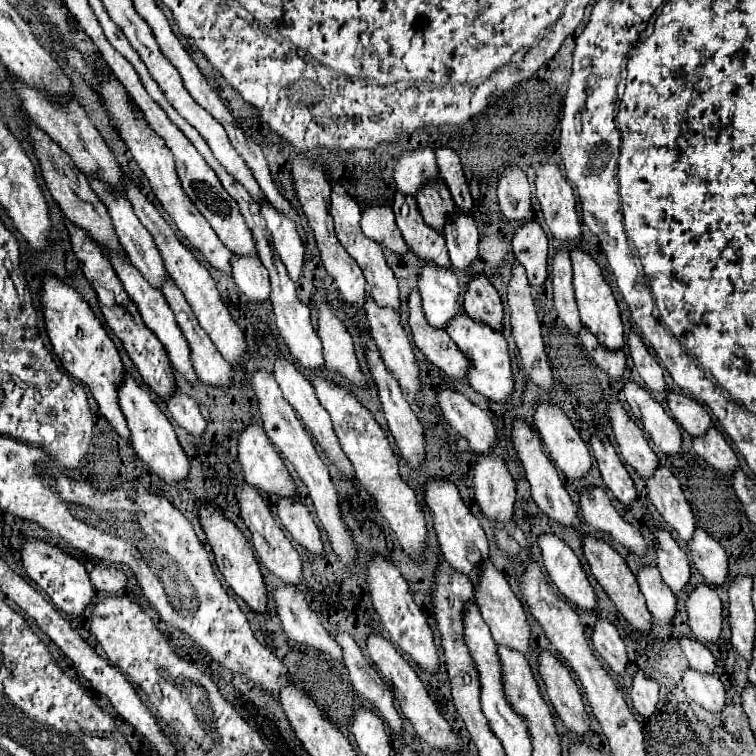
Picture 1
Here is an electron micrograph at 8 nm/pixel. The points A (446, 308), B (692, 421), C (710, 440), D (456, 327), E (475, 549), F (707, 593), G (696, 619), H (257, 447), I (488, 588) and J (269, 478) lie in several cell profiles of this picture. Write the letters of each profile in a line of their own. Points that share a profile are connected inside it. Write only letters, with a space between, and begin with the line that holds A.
A
B
C
D
E
F G
H J
I

